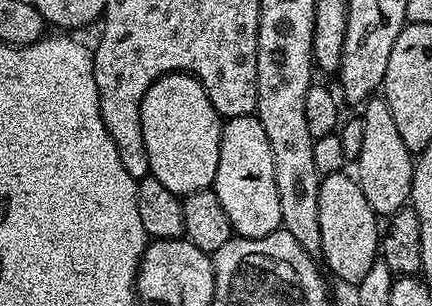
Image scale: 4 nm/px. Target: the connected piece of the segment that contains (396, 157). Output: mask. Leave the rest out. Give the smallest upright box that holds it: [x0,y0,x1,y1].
[354,96,414,216]

